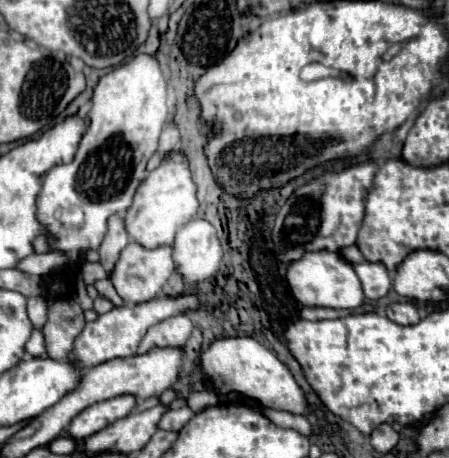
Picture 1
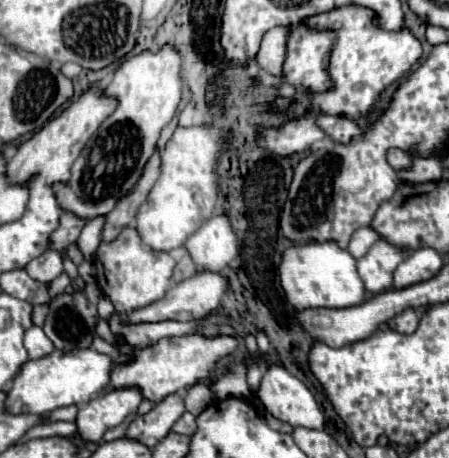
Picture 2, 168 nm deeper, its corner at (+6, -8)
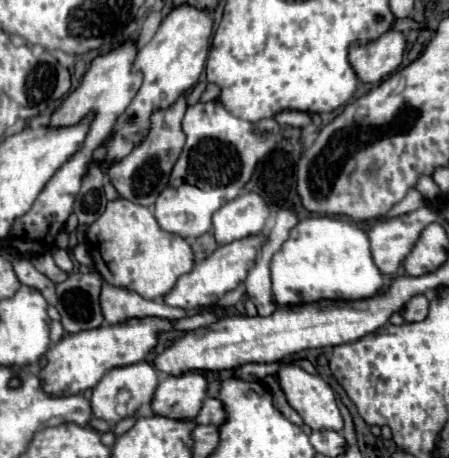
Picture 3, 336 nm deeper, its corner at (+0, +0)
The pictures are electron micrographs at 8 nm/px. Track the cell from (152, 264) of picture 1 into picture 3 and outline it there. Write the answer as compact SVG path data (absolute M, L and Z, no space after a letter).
M126 198L108 202L104 214L88 226L86 246L94 260L98 274L120 288L132 288L144 298L166 296L182 274L194 266L194 252L190 244L158 226L154 214L140 204Z

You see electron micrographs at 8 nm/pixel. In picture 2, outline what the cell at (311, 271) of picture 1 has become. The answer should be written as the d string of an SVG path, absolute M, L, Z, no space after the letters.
M300 244L284 252L282 264L278 268L280 284L288 302L296 310L306 308L350 308L364 302L366 290L356 272L356 260L348 250L338 248L336 244Z

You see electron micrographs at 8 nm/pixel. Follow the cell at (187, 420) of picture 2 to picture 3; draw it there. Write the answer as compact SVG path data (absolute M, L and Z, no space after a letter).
M208 396L208 400L204 402L204 408L196 416L196 422L198 424L216 424L216 426L222 426L226 422L224 404L218 398Z

